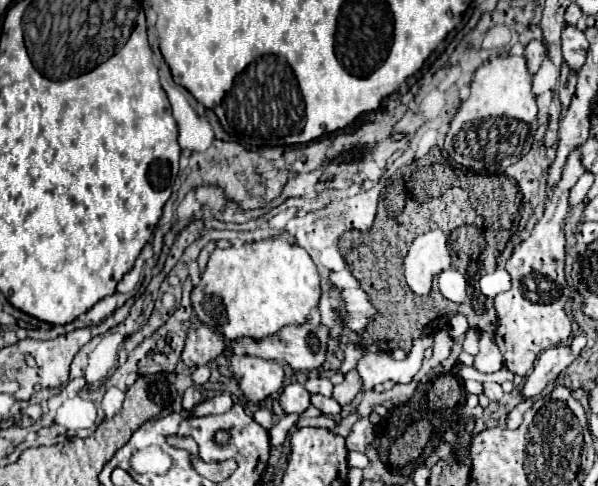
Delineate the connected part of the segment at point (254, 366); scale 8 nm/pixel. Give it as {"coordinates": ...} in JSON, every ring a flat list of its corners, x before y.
{"coordinates":[[228,354,228,368,238,380,240,392,256,406,272,398,284,386,284,368,274,360]]}

